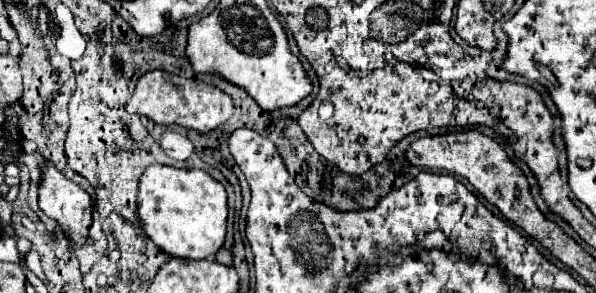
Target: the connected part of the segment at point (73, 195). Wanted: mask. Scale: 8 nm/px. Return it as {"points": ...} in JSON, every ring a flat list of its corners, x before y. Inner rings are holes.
{"points":[[47,163,45,171,43,171,43,181,39,187,39,209,55,219,61,229,65,231,67,239,73,245,83,245,89,239,89,227,93,221,93,201,91,197,85,193,85,189,81,189,79,185,75,185,73,181,65,179,65,175,61,175,61,171,53,169,53,165]]}

